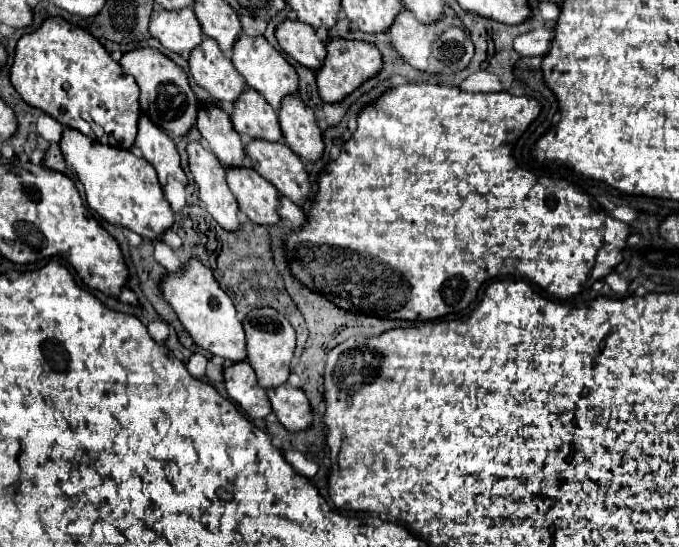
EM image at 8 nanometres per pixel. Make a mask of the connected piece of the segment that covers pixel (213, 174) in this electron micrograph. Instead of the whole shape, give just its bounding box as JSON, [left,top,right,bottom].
[187,141,241,231]

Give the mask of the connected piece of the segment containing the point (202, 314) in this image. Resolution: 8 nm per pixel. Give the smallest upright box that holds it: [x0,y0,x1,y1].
[161,257,245,361]

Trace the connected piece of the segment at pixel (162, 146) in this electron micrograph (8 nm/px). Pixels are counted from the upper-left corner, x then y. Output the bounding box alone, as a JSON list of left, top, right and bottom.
[135,113,187,185]

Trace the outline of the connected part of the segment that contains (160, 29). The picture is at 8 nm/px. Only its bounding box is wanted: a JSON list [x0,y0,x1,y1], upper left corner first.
[149,7,203,53]

